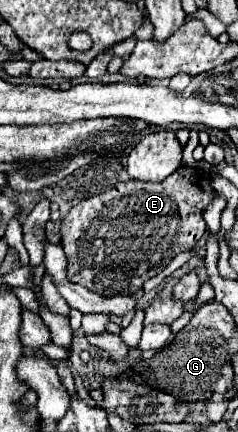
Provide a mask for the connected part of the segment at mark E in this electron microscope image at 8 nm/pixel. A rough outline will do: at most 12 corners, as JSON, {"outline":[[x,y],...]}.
{"outline":[[209,173],[117,183],[61,221],[71,283],[135,295],[207,229]]}

